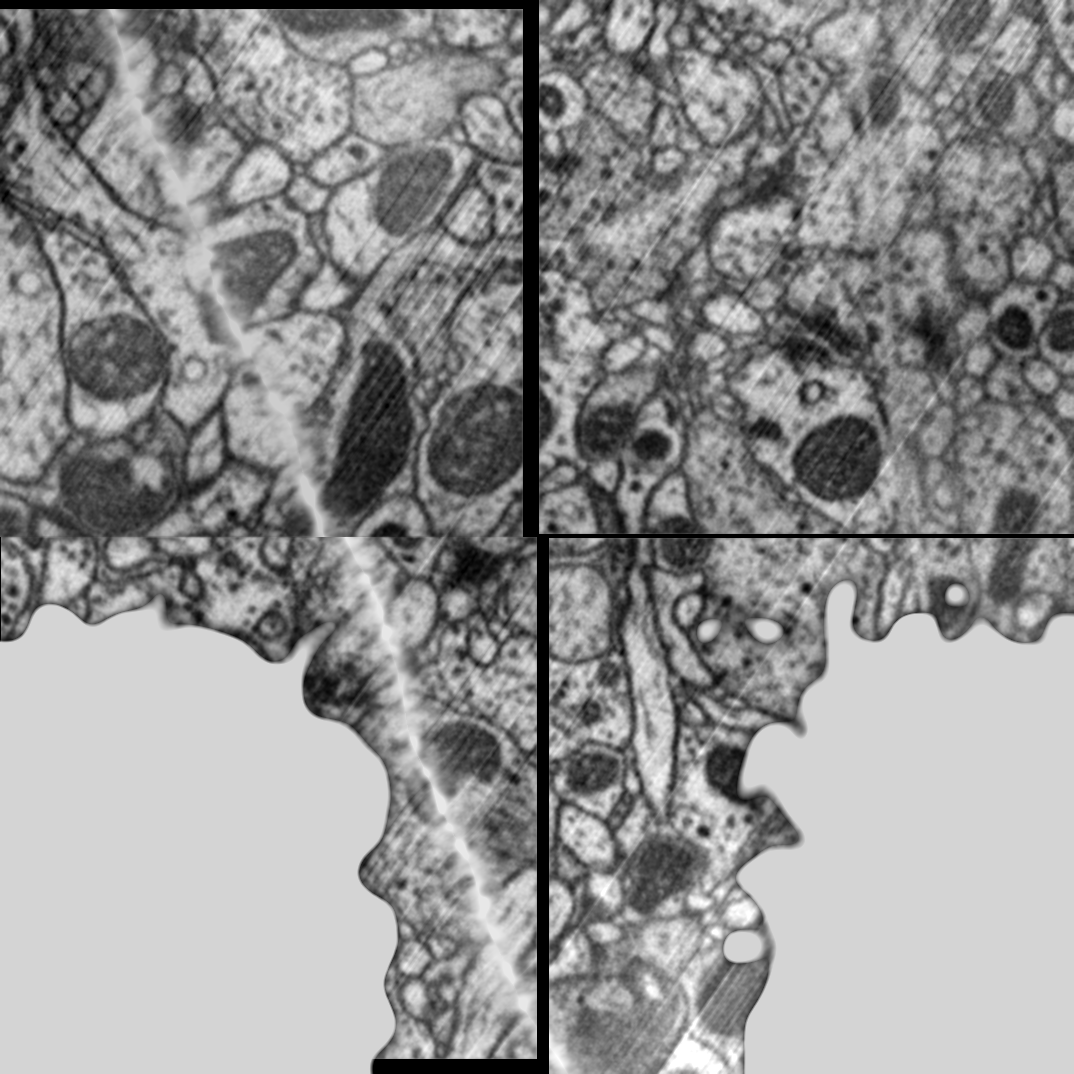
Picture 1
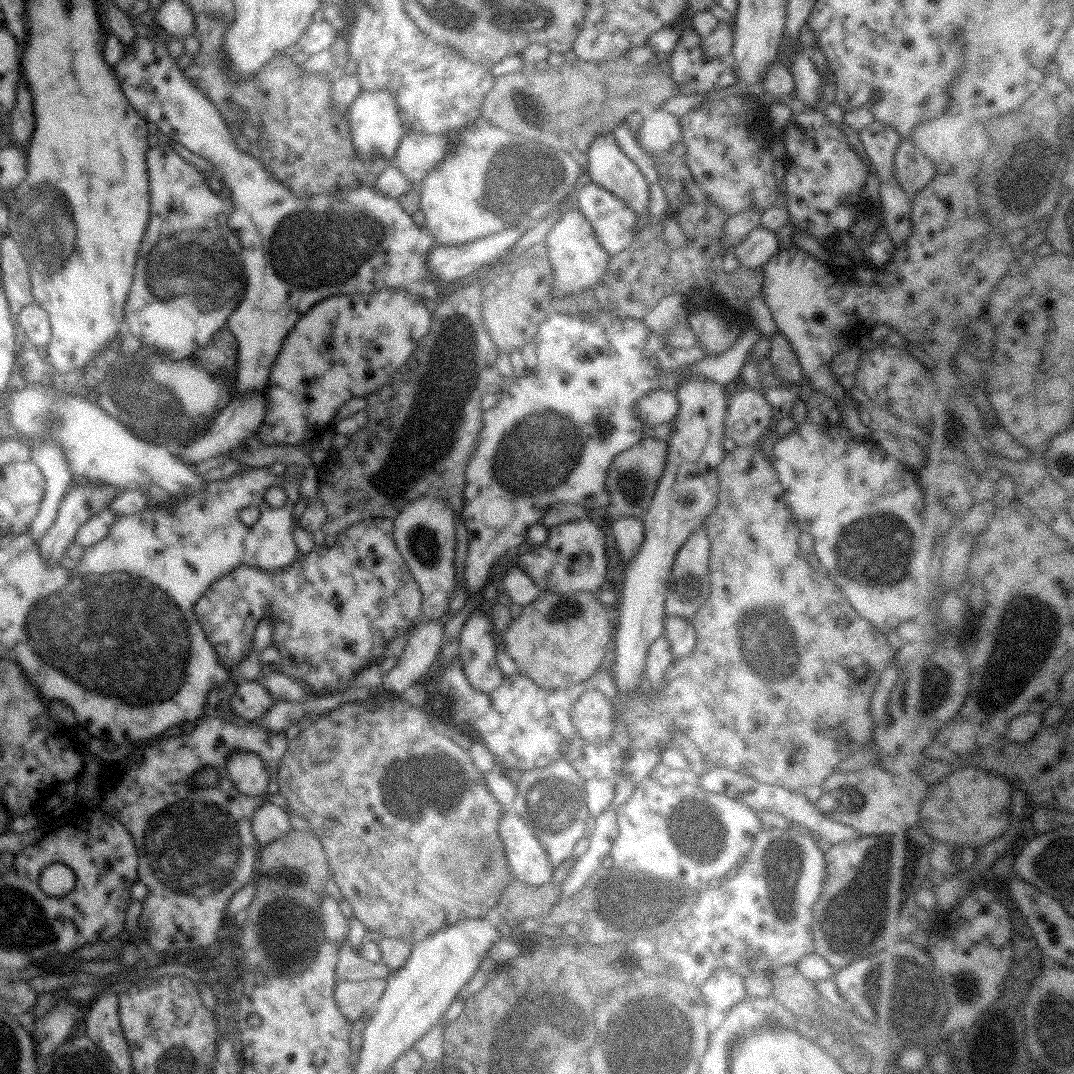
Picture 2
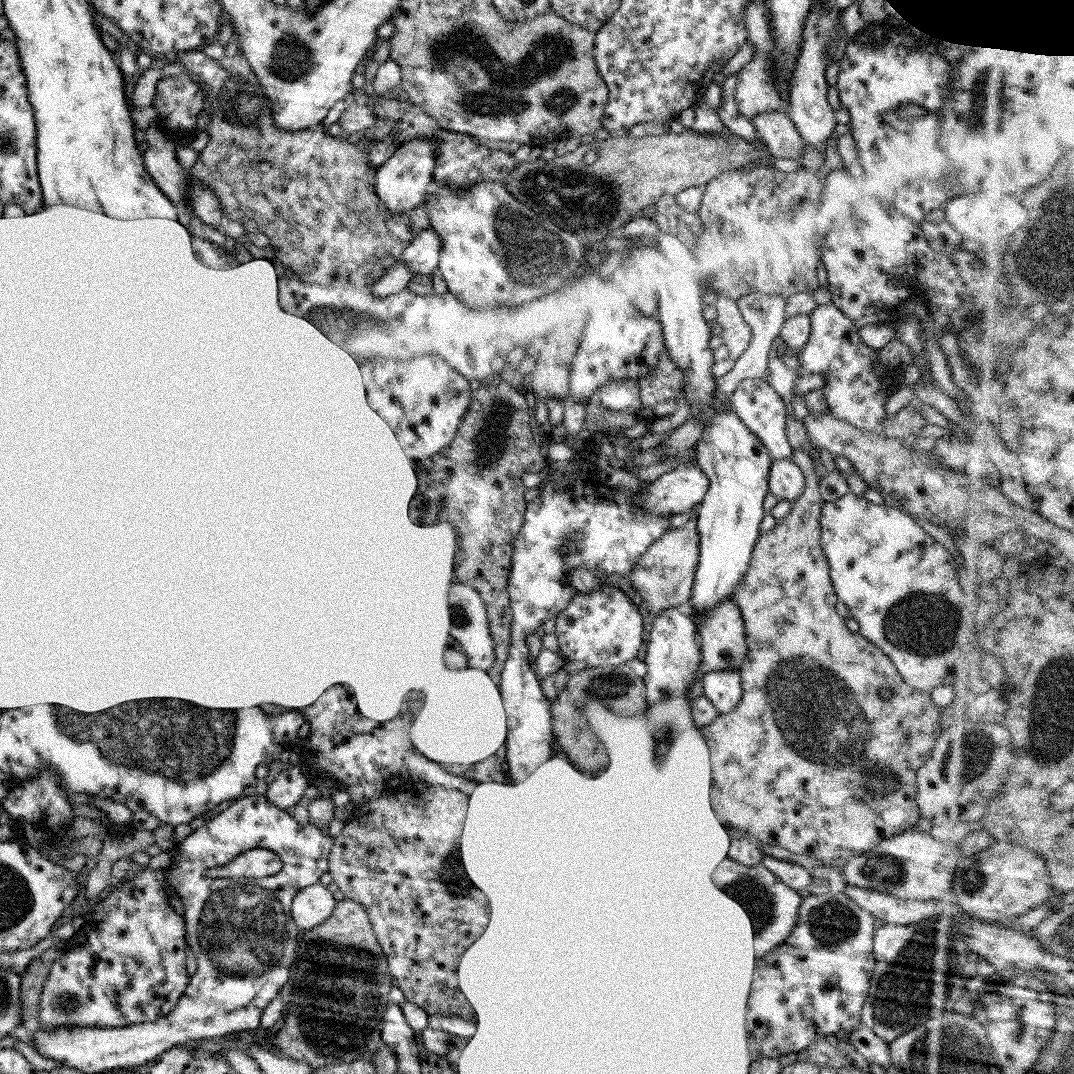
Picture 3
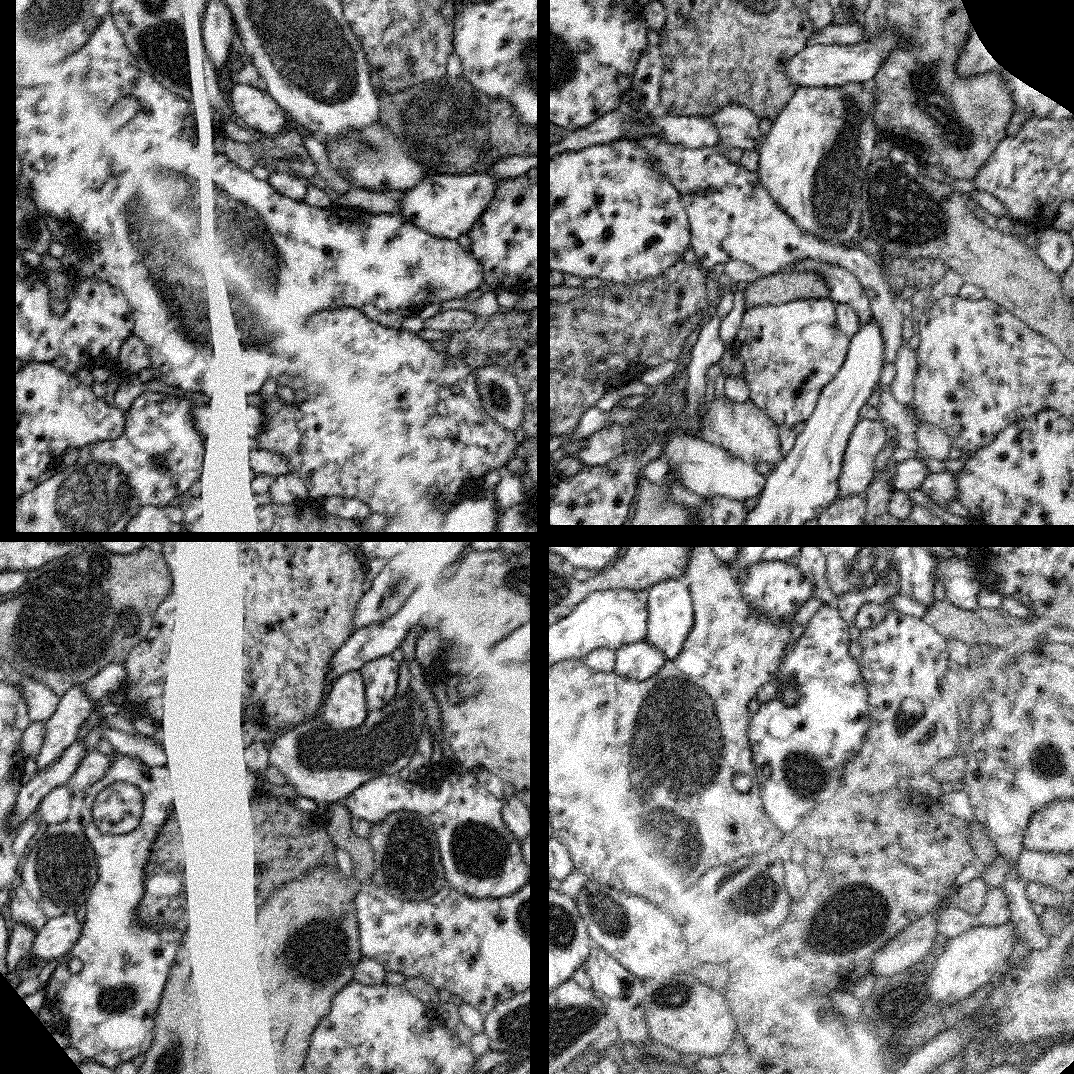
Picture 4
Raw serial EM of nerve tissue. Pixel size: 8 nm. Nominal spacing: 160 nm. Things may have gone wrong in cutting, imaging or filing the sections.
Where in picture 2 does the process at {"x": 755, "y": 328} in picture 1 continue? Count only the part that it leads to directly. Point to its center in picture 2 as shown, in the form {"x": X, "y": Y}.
{"x": 787, "y": 367}

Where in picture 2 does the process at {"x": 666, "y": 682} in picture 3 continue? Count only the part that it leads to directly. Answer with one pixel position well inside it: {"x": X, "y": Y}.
{"x": 630, "y": 533}

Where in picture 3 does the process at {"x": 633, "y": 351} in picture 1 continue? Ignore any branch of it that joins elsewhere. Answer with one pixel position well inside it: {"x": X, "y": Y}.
{"x": 678, "y": 492}

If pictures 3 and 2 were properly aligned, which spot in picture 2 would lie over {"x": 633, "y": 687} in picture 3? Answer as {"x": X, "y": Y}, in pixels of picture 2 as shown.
{"x": 591, "y": 614}

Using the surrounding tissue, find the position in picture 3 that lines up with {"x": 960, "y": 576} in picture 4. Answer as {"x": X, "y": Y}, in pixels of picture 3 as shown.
{"x": 897, "y": 373}

